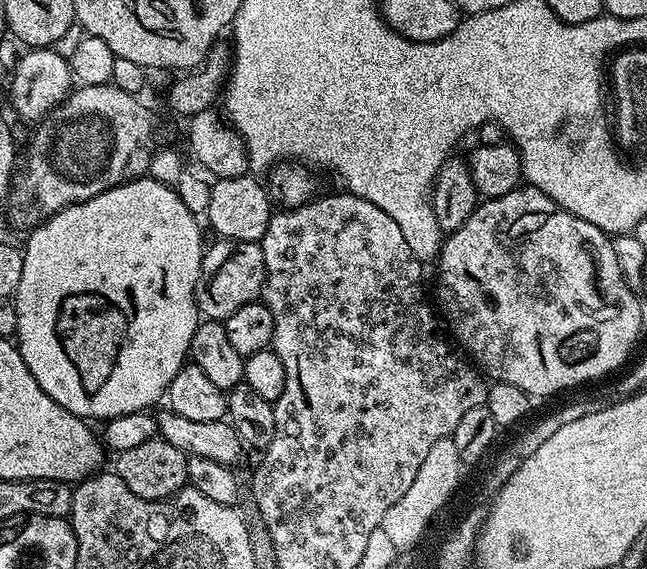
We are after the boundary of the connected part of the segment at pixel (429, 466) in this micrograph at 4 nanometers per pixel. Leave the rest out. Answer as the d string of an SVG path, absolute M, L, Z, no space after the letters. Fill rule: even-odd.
M451 436L438 438L434 446L426 453L426 458L422 461L422 470L414 477L414 482L390 510L382 518L380 527L386 530L387 535L397 550L415 549L421 543L419 541L424 536L424 531L428 528L428 523L435 518L436 512L444 508L444 503L456 492L456 487L460 484L460 475L466 471L466 465L458 454L458 446L454 446Z

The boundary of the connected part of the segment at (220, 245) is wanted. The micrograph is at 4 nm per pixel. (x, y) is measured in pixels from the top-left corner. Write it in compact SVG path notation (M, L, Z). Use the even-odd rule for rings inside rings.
M221 238L213 239L204 250L200 277L196 283L196 306L200 309L201 317L205 320L218 320L223 322L238 310L238 306L246 306L261 299L264 290L266 274L266 262L259 243L254 241L234 241Z

